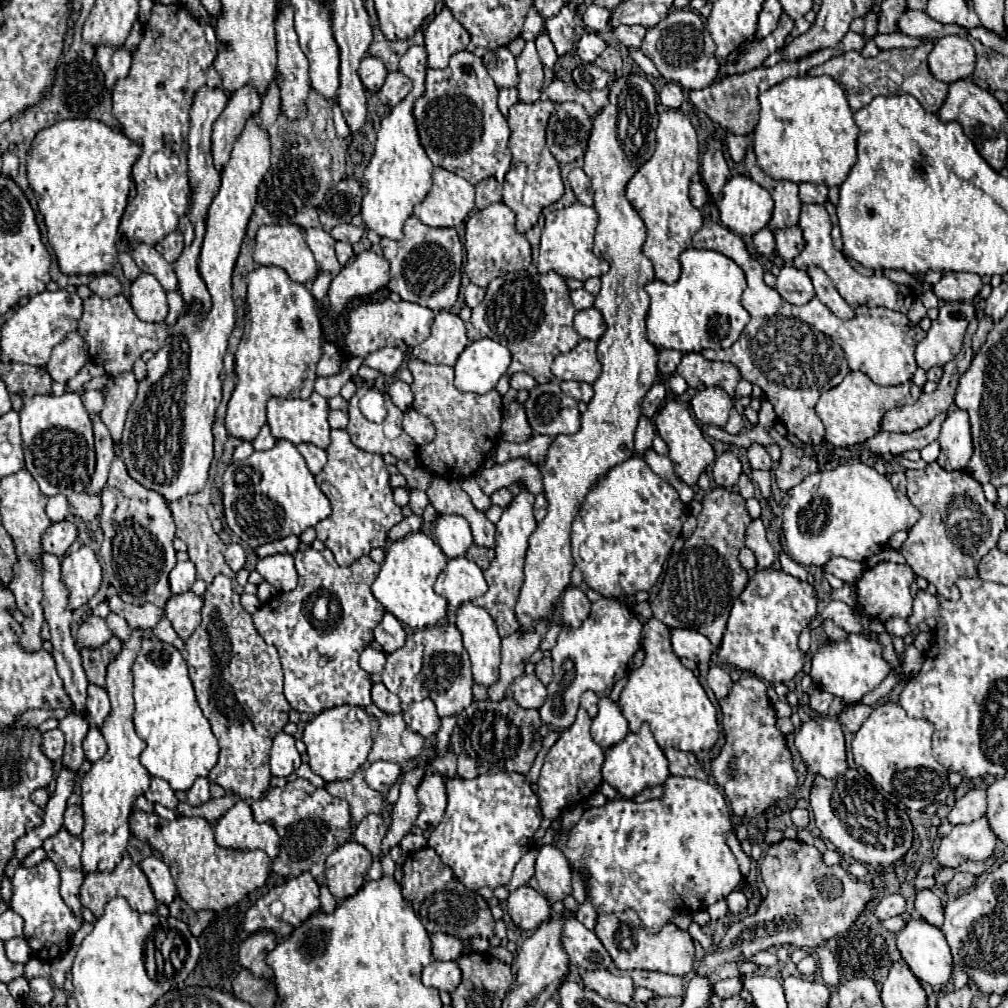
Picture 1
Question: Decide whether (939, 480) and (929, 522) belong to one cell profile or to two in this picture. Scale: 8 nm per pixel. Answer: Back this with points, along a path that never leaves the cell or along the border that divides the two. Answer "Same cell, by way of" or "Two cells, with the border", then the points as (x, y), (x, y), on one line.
Same cell, by way of (939, 502)

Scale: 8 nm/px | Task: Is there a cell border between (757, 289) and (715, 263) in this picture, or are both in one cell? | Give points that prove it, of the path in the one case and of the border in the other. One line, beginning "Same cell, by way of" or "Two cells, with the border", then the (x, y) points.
Two cells, with the border (702, 249), (718, 251), (718, 253), (726, 255), (726, 257), (732, 259), (736, 265), (742, 268), (746, 276), (747, 287), (742, 293), (741, 302)

